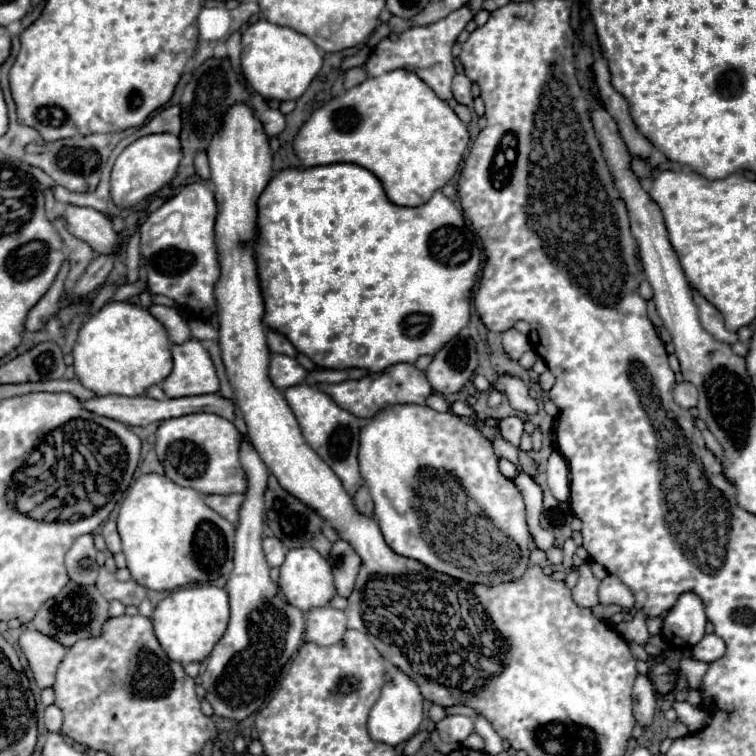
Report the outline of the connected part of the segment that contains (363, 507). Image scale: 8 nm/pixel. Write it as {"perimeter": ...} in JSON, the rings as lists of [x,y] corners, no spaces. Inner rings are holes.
{"perimeter":[[[360,486],[360,488],[358,488],[358,492],[354,494],[354,504],[356,504],[356,508],[358,508],[362,514],[366,514],[366,516],[372,516],[372,514],[374,514],[374,502],[372,502],[366,486]]]}

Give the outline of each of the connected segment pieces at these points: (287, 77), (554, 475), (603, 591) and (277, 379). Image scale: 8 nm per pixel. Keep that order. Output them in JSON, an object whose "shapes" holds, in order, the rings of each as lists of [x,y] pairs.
{"shapes":[[[[258,20],[242,34],[242,72],[248,84],[266,100],[298,100],[322,68],[322,54],[312,40],[292,28]]],[[[552,452],[550,460],[548,460],[548,468],[546,468],[546,476],[548,476],[548,488],[554,494],[556,500],[566,502],[570,498],[570,486],[568,486],[568,464],[562,458],[560,452]]],[[[606,576],[600,584],[600,602],[602,604],[618,604],[622,608],[632,608],[634,606],[634,594],[626,584],[622,584],[620,578],[616,576]]],[[[272,354],[270,358],[270,378],[274,382],[276,388],[284,390],[290,386],[300,384],[302,380],[306,380],[306,370],[290,356],[284,354]]]]}

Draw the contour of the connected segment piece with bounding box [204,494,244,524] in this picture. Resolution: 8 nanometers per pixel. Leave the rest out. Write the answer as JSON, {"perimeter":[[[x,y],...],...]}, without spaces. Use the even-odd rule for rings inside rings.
{"perimeter":[[[228,494],[228,496],[204,496],[204,502],[218,512],[220,516],[224,516],[228,522],[238,522],[238,508],[240,508],[240,500],[244,500],[242,494]]]}

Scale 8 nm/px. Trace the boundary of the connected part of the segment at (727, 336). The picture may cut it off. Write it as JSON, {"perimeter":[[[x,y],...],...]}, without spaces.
{"perimeter":[[[694,292],[694,296],[696,296],[696,306],[698,306],[698,312],[700,312],[700,322],[702,322],[704,330],[708,334],[712,334],[720,342],[734,344],[738,340],[738,334],[736,332],[728,332],[724,328],[724,320],[722,320],[720,312],[712,304],[708,304],[708,300],[704,300],[698,292]]]}

